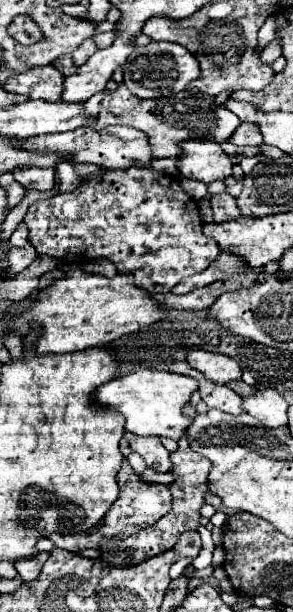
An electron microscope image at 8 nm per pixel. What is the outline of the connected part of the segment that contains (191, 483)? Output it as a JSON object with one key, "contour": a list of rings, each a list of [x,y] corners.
{"contour":[[[188,436],[180,438],[178,442],[178,450],[174,454],[170,454],[170,460],[174,464],[172,472],[176,474],[176,482],[172,482],[168,488],[174,494],[174,506],[172,512],[166,514],[166,518],[160,518],[154,526],[148,526],[128,538],[102,538],[102,556],[100,562],[106,564],[114,564],[114,566],[132,566],[134,562],[144,562],[146,558],[152,558],[154,554],[162,554],[166,550],[170,550],[176,542],[178,536],[186,530],[198,530],[200,526],[200,508],[204,504],[204,492],[208,492],[206,486],[206,474],[210,472],[210,462],[206,462],[206,458],[202,458],[200,454],[196,454],[190,444],[188,444]]]}

